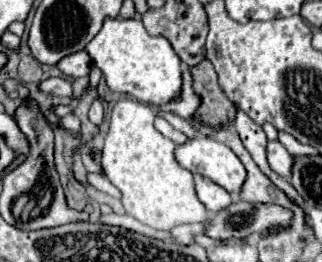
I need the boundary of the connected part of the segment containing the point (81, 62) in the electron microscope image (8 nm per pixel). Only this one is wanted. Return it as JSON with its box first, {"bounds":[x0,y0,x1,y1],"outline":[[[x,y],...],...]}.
{"bounds":[56,51,92,79],"outline":[[[80,51],[80,53],[72,53],[72,55],[64,57],[64,59],[60,59],[56,67],[58,67],[64,75],[76,79],[76,77],[88,75],[92,63],[90,63],[90,57],[88,57],[84,51]]]}

